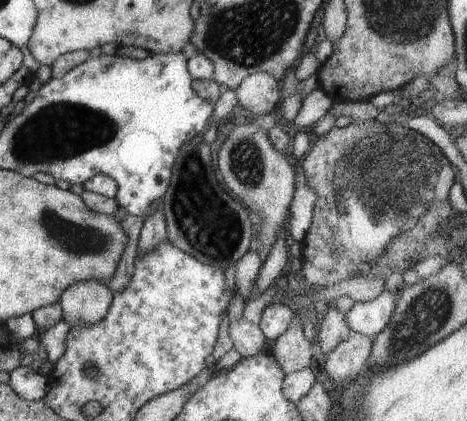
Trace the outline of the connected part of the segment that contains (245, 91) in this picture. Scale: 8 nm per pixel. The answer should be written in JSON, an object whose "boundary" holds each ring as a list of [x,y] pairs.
{"boundary":[[[253,73],[236,88],[238,101],[252,116],[267,114],[280,106],[280,83],[267,73]]]}

